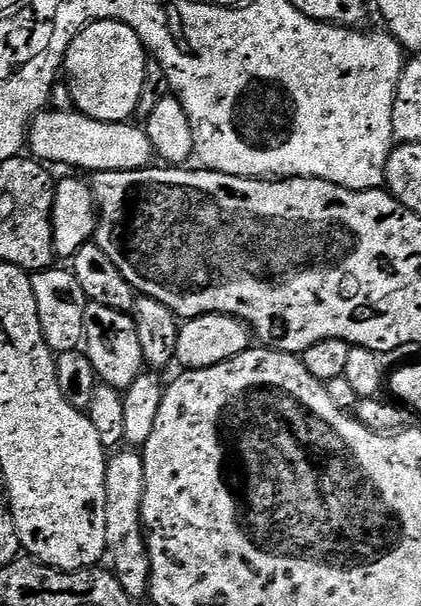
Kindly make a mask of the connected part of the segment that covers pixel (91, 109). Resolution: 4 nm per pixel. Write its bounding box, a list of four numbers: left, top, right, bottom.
[62,20,149,124]

